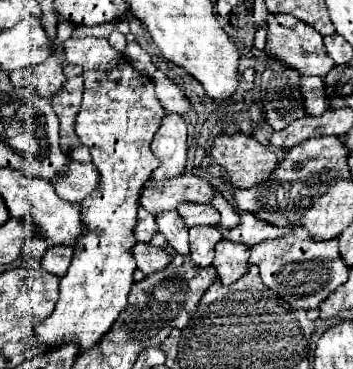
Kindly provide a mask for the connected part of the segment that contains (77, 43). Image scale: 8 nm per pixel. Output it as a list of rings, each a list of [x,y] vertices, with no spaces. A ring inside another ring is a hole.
[[[70,37],[64,41],[64,51],[68,63],[84,67],[84,99],[74,129],[80,143],[92,153],[100,183],[98,191],[92,191],[82,201],[82,223],[86,233],[74,241],[70,269],[60,279],[60,299],[54,313],[36,327],[36,337],[54,349],[78,341],[80,351],[86,351],[102,339],[126,307],[126,297],[134,283],[132,275],[136,271],[132,247],[136,245],[134,227],[138,193],[152,171],[160,167],[158,157],[150,151],[150,143],[166,111],[154,93],[152,79],[138,73],[108,39]]]

